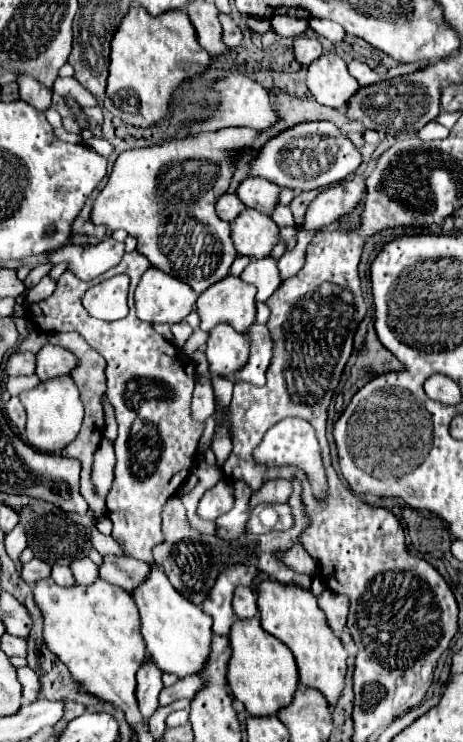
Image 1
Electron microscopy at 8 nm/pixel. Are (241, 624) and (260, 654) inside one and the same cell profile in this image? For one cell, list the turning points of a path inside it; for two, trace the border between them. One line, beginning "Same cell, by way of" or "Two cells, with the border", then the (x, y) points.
Same cell, by way of (242, 647)

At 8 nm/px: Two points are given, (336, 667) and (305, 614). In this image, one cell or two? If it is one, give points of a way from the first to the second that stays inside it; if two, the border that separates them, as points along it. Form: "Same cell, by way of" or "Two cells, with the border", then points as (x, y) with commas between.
Same cell, by way of (321, 642)

